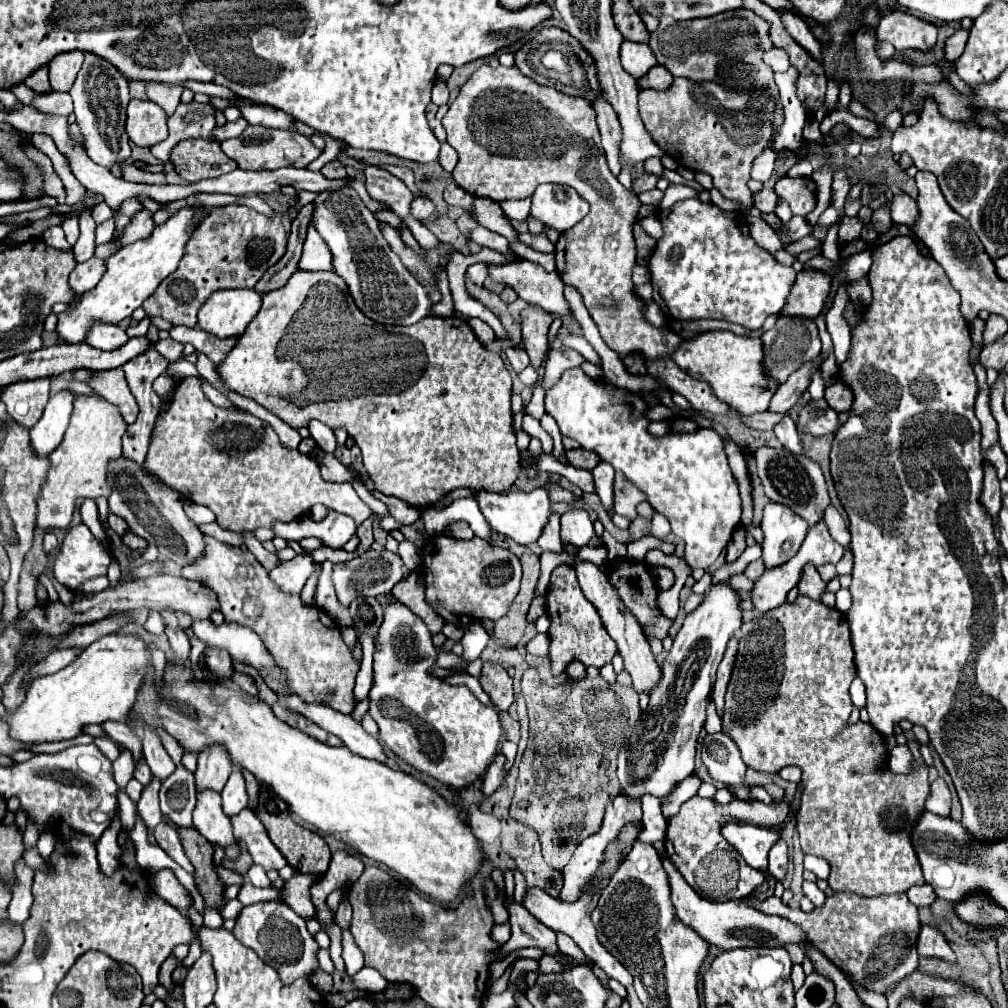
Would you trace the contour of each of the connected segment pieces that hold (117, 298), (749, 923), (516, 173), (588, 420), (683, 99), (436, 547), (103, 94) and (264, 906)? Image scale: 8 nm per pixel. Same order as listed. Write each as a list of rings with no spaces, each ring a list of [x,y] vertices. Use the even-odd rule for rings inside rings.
[[[185,205],[177,209],[165,223],[157,225],[147,239],[131,243],[113,253],[113,257],[109,257],[107,261],[107,271],[97,287],[85,293],[73,309],[59,315],[59,337],[67,343],[81,343],[93,321],[117,325],[121,319],[129,317],[137,307],[143,305],[143,301],[157,289],[157,285],[177,269],[181,257],[185,255],[185,245],[189,243],[189,237],[193,237],[195,229],[207,215],[209,207],[205,205]]]
[[[665,859],[663,861],[663,867],[669,875],[669,883],[671,883],[671,901],[675,905],[675,911],[677,911],[677,917],[693,927],[701,937],[705,937],[711,945],[717,945],[717,947],[723,947],[723,949],[737,949],[737,947],[785,947],[787,943],[795,943],[795,945],[809,945],[809,947],[815,947],[809,943],[809,937],[807,933],[803,933],[803,929],[799,925],[791,925],[789,919],[783,919],[783,917],[777,917],[777,915],[765,915],[753,907],[747,907],[745,903],[739,903],[739,901],[729,901],[729,903],[715,903],[715,901],[705,901],[703,897],[699,897],[689,885],[687,881],[681,877],[681,873],[677,873],[677,867]]]
[[[481,65],[461,87],[443,117],[447,143],[459,153],[453,179],[467,193],[491,197],[493,201],[525,199],[535,193],[539,183],[561,183],[577,189],[591,209],[581,223],[561,233],[555,243],[561,279],[579,289],[603,341],[619,357],[643,351],[649,359],[671,359],[683,339],[669,327],[647,325],[641,315],[641,303],[633,297],[633,227],[639,221],[641,201],[611,175],[595,117],[597,113],[593,113],[589,101],[537,85],[517,67],[499,65],[493,69],[491,65]],[[611,305],[617,305],[617,309],[607,309]]]
[[[567,369],[561,375],[559,383],[545,395],[545,411],[555,417],[563,435],[577,439],[583,449],[597,453],[601,461],[611,463],[615,471],[621,471],[627,481],[631,481],[647,495],[647,501],[655,507],[655,511],[669,519],[675,537],[687,545],[685,561],[689,567],[707,569],[721,555],[733,529],[741,521],[741,497],[737,479],[733,477],[733,471],[727,463],[723,439],[713,429],[655,437],[647,431],[651,421],[645,417],[647,403],[641,395],[619,389],[605,379],[593,379],[585,375],[583,369]]]
[[[677,77],[667,91],[653,91],[643,89],[639,93],[639,109],[645,129],[651,133],[653,141],[679,165],[685,165],[693,171],[705,171],[713,177],[713,187],[723,193],[723,197],[737,201],[741,207],[739,211],[747,215],[753,209],[753,193],[747,187],[749,171],[753,159],[771,143],[771,121],[773,121],[773,101],[767,93],[735,93],[715,83],[703,81],[693,83],[685,77]]]
[[[441,533],[425,541],[421,555],[423,563],[419,571],[425,583],[425,603],[429,603],[445,623],[467,627],[473,621],[497,621],[507,613],[519,591],[519,559],[509,549],[495,547],[479,537],[467,541]]]
[[[85,53],[83,67],[77,73],[77,79],[75,79],[69,95],[73,97],[73,103],[75,103],[75,115],[77,115],[81,133],[85,137],[87,155],[105,169],[121,167],[121,161],[131,155],[129,137],[125,133],[129,79],[121,77],[121,73],[117,73],[115,65],[109,65],[109,61],[105,61],[103,57],[97,57],[95,53]]]
[[[261,901],[243,907],[241,913],[237,915],[233,935],[245,947],[253,949],[267,965],[273,965],[273,969],[277,969],[283,983],[293,983],[301,977],[309,979],[319,969],[319,961],[317,961],[319,945],[313,939],[313,935],[307,931],[305,919],[299,917],[289,905],[281,901]]]

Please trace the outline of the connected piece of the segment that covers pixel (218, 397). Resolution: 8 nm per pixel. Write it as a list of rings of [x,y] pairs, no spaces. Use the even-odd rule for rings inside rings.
[[[201,377],[201,379],[203,379],[203,391],[205,391],[205,395],[209,397],[209,400],[214,405],[225,409],[238,408],[223,393],[211,386],[204,378]]]

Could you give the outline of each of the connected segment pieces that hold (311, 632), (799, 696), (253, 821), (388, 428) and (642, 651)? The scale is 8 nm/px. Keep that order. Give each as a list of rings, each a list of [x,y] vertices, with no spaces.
[[[203,533],[203,535],[205,535],[203,555],[197,557],[193,561],[193,565],[183,567],[181,577],[185,577],[185,579],[201,577],[217,593],[219,611],[225,615],[225,621],[235,621],[239,625],[251,627],[265,641],[265,647],[273,655],[275,663],[287,671],[287,679],[289,679],[287,689],[289,691],[293,691],[307,703],[323,703],[323,705],[329,705],[331,709],[337,709],[341,713],[351,713],[355,707],[353,687],[355,687],[355,675],[359,671],[359,663],[351,657],[349,647],[343,643],[337,621],[327,611],[323,611],[315,605],[307,605],[301,599],[301,595],[281,593],[281,589],[277,589],[277,585],[273,585],[269,571],[249,551],[221,543],[207,533]]]
[[[799,595],[795,603],[783,603],[767,613],[761,613],[759,617],[755,617],[749,623],[743,623],[741,627],[741,637],[739,637],[739,651],[737,651],[737,661],[735,661],[735,669],[731,675],[731,681],[725,695],[725,713],[723,713],[723,733],[729,735],[739,751],[741,757],[745,761],[747,767],[755,769],[755,771],[765,771],[765,773],[777,773],[781,767],[787,765],[795,765],[801,769],[801,785],[803,785],[803,793],[801,793],[801,807],[797,811],[797,833],[799,833],[799,841],[801,841],[801,849],[807,855],[815,855],[825,859],[831,865],[831,875],[827,879],[829,887],[835,893],[857,893],[861,897],[879,897],[879,895],[893,895],[893,893],[905,893],[907,889],[911,889],[913,885],[923,885],[923,873],[921,873],[921,863],[917,861],[917,853],[913,849],[911,843],[911,831],[913,825],[917,823],[917,817],[921,817],[923,809],[925,809],[925,801],[930,794],[930,782],[928,779],[929,767],[923,762],[919,751],[919,744],[916,740],[910,740],[911,751],[913,755],[913,767],[911,773],[905,775],[897,775],[889,769],[887,765],[887,743],[885,737],[881,733],[877,733],[877,729],[873,729],[873,725],[869,723],[855,723],[855,725],[847,725],[849,723],[849,715],[853,709],[851,697],[849,697],[849,685],[855,679],[855,663],[853,663],[853,645],[851,645],[851,637],[849,637],[849,625],[845,621],[845,615],[839,613],[837,609],[831,609],[827,605],[823,605],[821,601],[813,601],[809,597]]]
[[[249,807],[237,813],[237,817],[231,817],[231,823],[233,833],[239,833],[239,839],[245,843],[249,855],[253,857],[253,863],[261,865],[266,871],[278,871],[287,865],[286,859],[269,839],[265,827]]]
[[[295,271],[281,289],[265,293],[257,317],[217,373],[229,389],[255,399],[293,429],[307,425],[309,419],[319,419],[331,429],[345,427],[361,447],[375,489],[417,509],[439,503],[457,487],[507,491],[521,471],[511,429],[511,375],[501,355],[481,345],[461,317],[425,317],[411,327],[401,327],[399,335],[391,333],[389,327],[371,321],[357,309],[345,281],[333,271]]]
[[[565,545],[565,551],[567,551],[569,557],[573,557],[573,569],[575,569],[575,573],[577,573],[577,579],[579,579],[579,585],[581,585],[585,597],[587,597],[593,605],[597,605],[597,611],[599,611],[601,619],[605,621],[607,633],[609,633],[611,639],[617,643],[619,655],[623,657],[625,671],[627,671],[627,673],[631,675],[631,679],[633,679],[635,691],[637,691],[639,695],[641,695],[641,693],[649,695],[649,693],[657,687],[657,681],[661,681],[661,667],[657,665],[657,661],[655,661],[655,657],[653,657],[653,653],[651,653],[651,649],[649,649],[649,641],[643,637],[643,631],[641,631],[637,619],[625,609],[625,605],[621,603],[621,599],[617,597],[617,593],[615,593],[613,587],[609,585],[607,575],[605,575],[597,565],[589,563],[589,561],[581,561],[581,559],[577,557],[579,549],[573,549],[573,545]]]

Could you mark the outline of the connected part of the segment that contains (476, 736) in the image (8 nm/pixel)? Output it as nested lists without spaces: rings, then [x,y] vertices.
[[[391,601],[385,607],[385,619],[375,637],[373,653],[373,687],[369,691],[369,715],[379,725],[379,737],[383,745],[415,767],[419,773],[437,779],[457,791],[467,789],[477,779],[483,779],[489,763],[499,751],[503,731],[495,707],[485,707],[465,685],[449,685],[445,679],[433,677],[429,669],[435,667],[437,649],[433,647],[431,633],[423,619],[415,615],[407,605]]]

